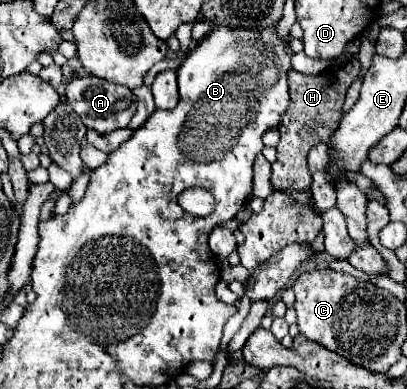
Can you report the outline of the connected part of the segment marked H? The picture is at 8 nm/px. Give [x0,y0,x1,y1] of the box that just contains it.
[271,60,361,194]

